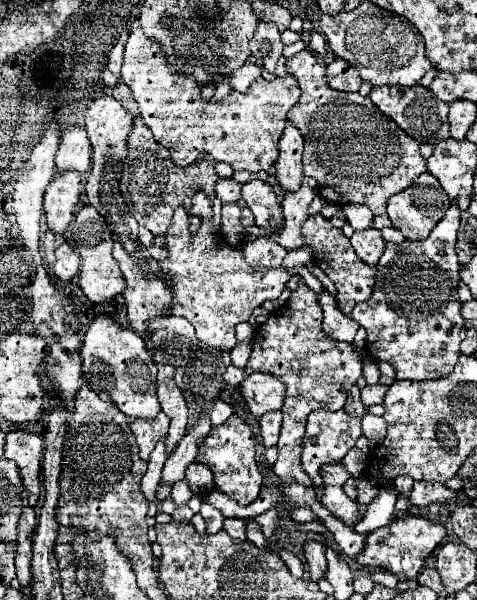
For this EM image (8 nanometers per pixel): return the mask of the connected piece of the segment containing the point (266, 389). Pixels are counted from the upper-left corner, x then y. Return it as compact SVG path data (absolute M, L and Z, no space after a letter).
M251 373L239 387L249 413L253 417L263 417L267 411L281 409L285 397L285 385L267 373Z

